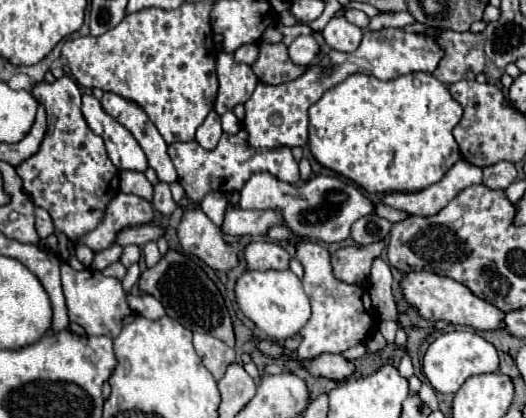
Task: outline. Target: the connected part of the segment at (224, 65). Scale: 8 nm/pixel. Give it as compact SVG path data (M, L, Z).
M219 52L217 54L217 76L219 76L219 92L215 100L215 112L225 114L233 110L237 104L245 104L257 86L257 76L251 66L235 62L233 54Z

